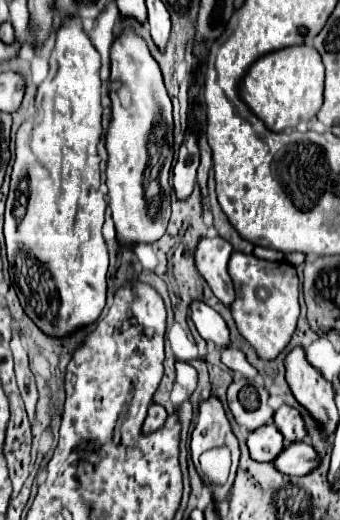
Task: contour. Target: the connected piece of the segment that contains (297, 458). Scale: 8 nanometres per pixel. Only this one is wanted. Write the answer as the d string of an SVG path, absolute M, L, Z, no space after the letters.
M293 443L285 447L273 463L285 475L305 475L319 467L319 455L309 443Z

